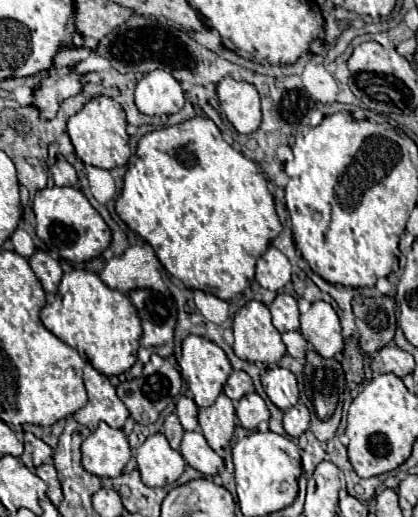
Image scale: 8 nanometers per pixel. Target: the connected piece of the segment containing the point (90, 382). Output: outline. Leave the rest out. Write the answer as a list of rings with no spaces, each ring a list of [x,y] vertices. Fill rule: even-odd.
[[[86,364],[84,384],[88,390],[88,404],[74,414],[74,420],[88,430],[94,430],[102,420],[112,428],[122,428],[130,414],[122,400],[116,396],[116,390],[110,380],[100,374],[92,364]]]

